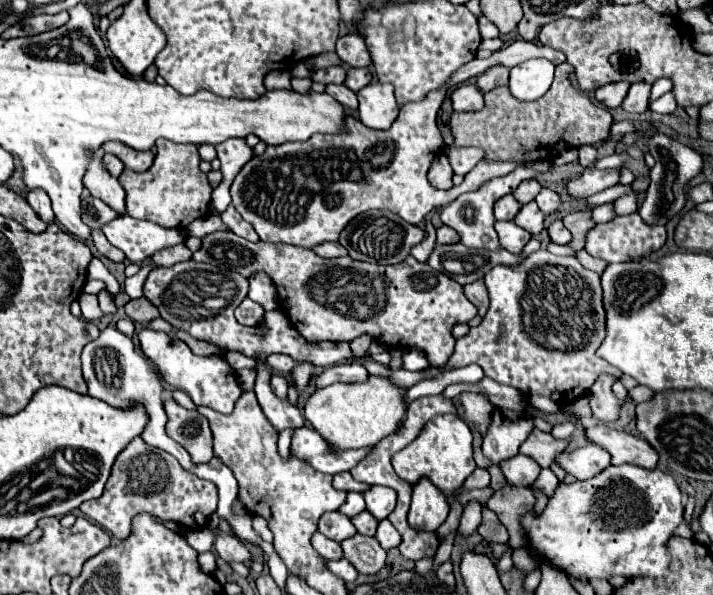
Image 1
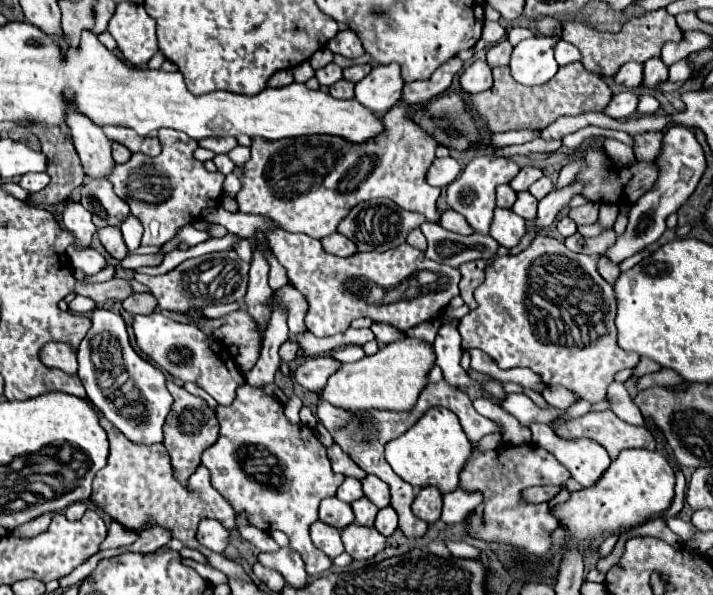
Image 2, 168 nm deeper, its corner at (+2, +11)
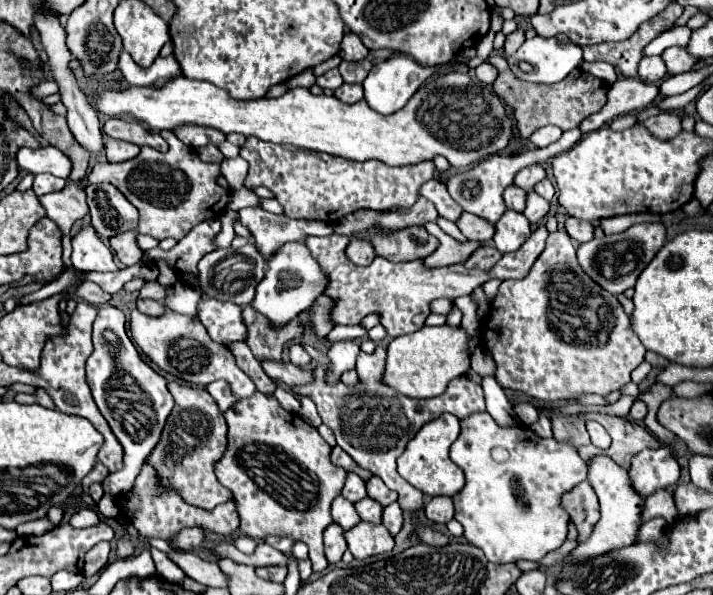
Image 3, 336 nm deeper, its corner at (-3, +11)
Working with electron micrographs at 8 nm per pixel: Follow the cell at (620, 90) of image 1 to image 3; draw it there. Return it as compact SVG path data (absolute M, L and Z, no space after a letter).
M643 57L639 63L639 79L645 83L655 83L665 77L665 65L661 57Z

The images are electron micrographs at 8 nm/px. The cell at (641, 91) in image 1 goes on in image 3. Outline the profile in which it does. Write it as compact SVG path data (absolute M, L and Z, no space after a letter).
M669 47L661 53L663 63L667 65L667 75L677 75L689 71L697 61L685 51L685 47Z

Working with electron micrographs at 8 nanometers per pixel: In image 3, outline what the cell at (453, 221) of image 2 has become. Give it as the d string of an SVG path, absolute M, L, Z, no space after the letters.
M461 213L461 217L457 219L457 227L459 227L459 231L463 231L463 235L467 239L475 239L481 243L491 241L491 237L495 233L495 227L489 221L481 219L477 215L471 215L471 213Z

